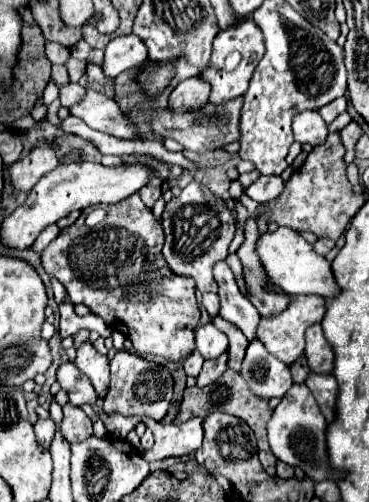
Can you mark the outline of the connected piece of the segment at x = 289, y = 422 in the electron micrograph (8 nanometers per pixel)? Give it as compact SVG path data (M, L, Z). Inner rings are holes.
M293 384L289 392L281 398L279 406L273 412L273 418L267 424L271 452L275 454L277 460L293 468L301 468L305 476L309 476L313 482L343 480L347 472L335 470L327 458L329 452L327 452L327 440L325 440L325 434L327 434L325 426L327 426L327 420L319 412L319 406L311 396L309 388L305 384Z

